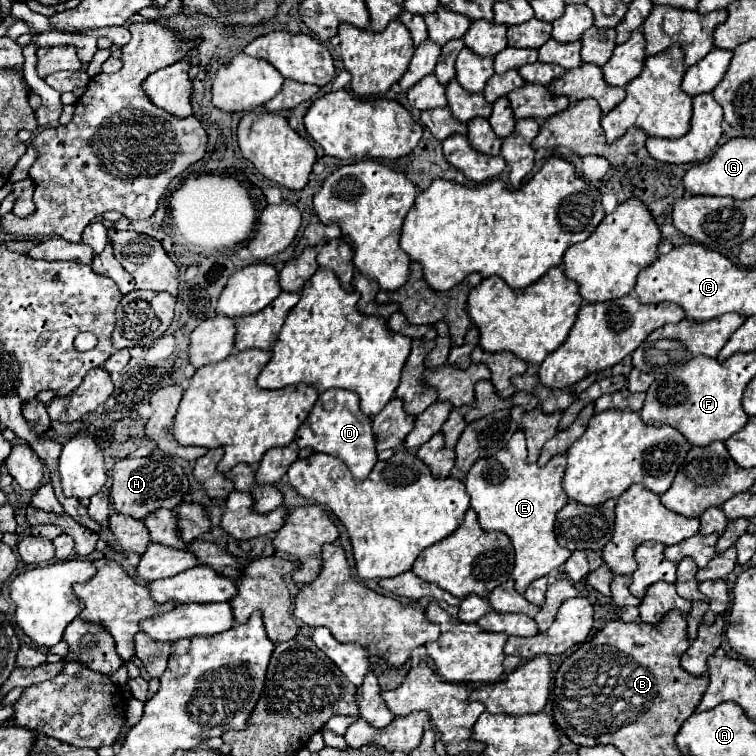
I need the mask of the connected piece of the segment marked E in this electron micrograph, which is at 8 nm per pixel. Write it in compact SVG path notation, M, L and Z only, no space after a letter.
M516 430L510 442L492 458L476 462L466 476L466 492L470 494L470 506L478 514L482 530L504 532L510 536L516 550L514 582L516 592L524 594L530 582L546 576L550 570L562 566L570 558L570 550L556 542L554 520L560 508L568 504L568 496L562 488L566 470L566 456L552 458L546 466L526 462L524 432Z

